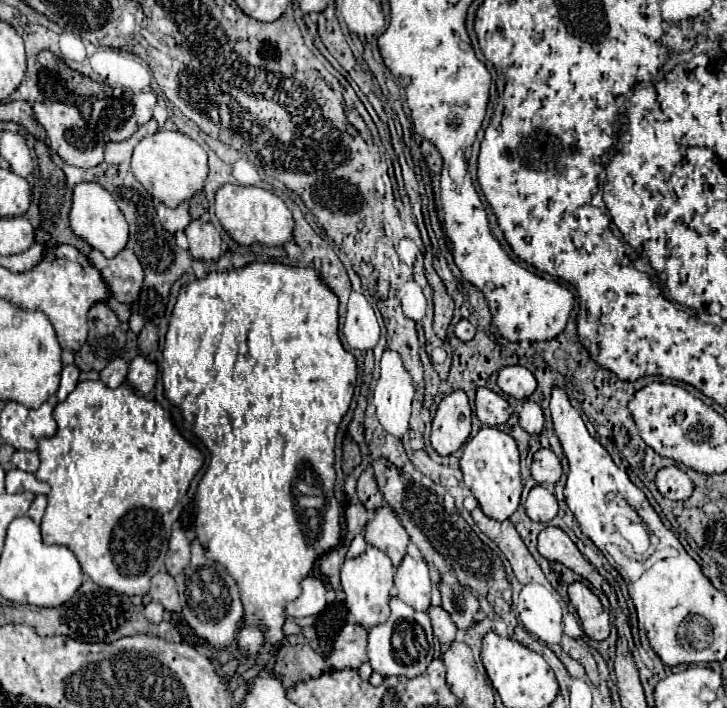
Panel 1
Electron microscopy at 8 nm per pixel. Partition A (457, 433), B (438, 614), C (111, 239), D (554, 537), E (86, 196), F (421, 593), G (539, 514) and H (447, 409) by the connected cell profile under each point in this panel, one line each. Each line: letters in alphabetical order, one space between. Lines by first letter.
A H
B
C E
D
F
G

